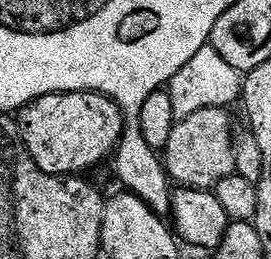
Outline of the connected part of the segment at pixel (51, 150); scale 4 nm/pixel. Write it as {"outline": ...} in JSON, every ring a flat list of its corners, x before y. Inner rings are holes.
{"outline":[[50,93,24,105,17,113,19,134,37,167,54,177,68,178,72,175,83,175,86,169,99,165,110,158,120,148,124,140,123,110,112,97,104,93]]}

